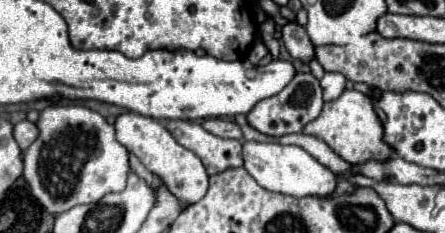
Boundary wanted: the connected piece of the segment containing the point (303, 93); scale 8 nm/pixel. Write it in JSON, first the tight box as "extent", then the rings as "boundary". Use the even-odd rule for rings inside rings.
{"extent":[246,73,324,137],"boundary":[[[296,73],[296,77],[278,95],[262,99],[246,117],[248,123],[260,133],[280,137],[288,133],[300,133],[306,123],[314,121],[320,115],[322,103],[324,101],[322,101],[322,89],[318,79],[312,73]]]}

